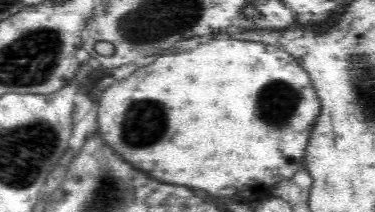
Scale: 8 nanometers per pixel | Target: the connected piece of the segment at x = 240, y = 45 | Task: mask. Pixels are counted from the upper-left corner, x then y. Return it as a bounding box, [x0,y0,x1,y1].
[97,36,320,196]

